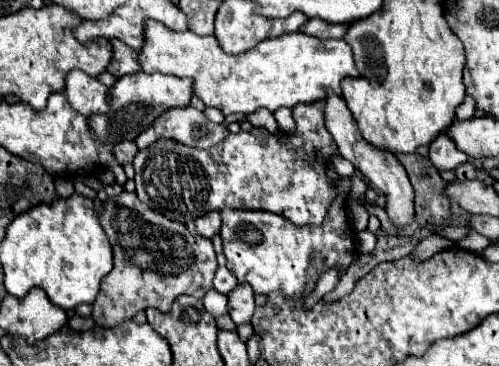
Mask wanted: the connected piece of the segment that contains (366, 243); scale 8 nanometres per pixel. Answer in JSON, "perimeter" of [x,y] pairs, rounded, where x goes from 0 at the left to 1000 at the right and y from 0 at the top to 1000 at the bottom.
{"perimeter":[[[719,631],[715,637],[715,664],[719,664],[719,691],[727,691],[727,697],[743,697],[747,691],[747,680],[752,680],[752,669],[756,669],[756,648],[743,637],[743,631]]]}

